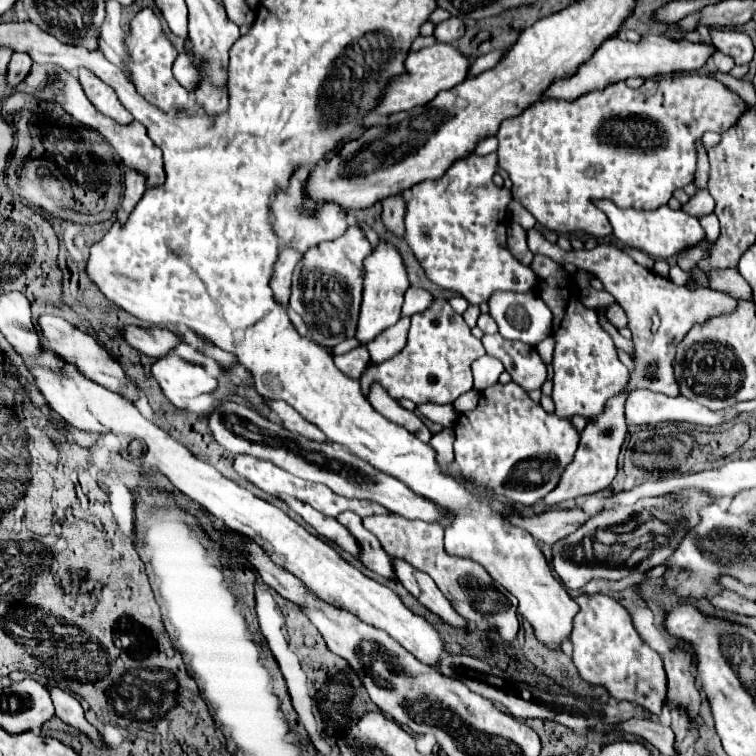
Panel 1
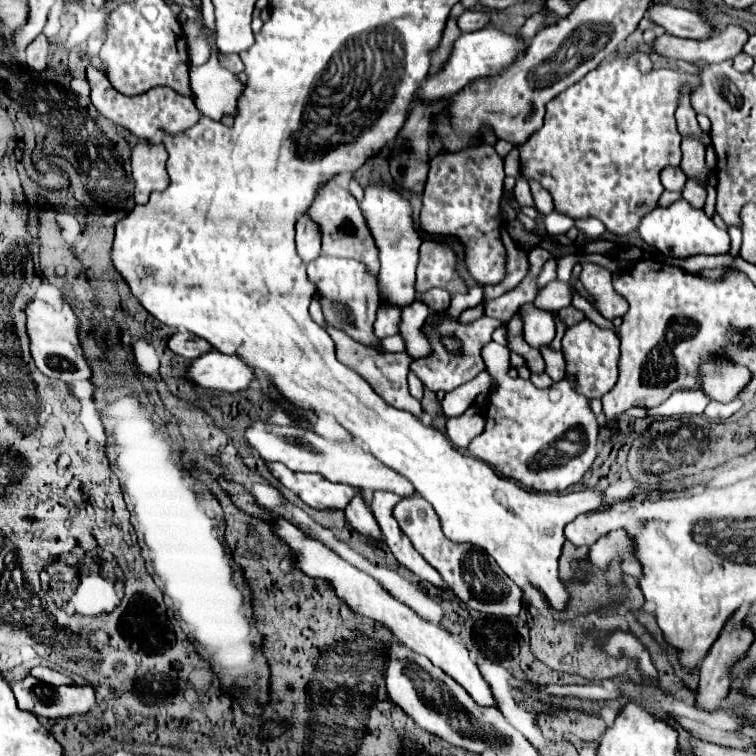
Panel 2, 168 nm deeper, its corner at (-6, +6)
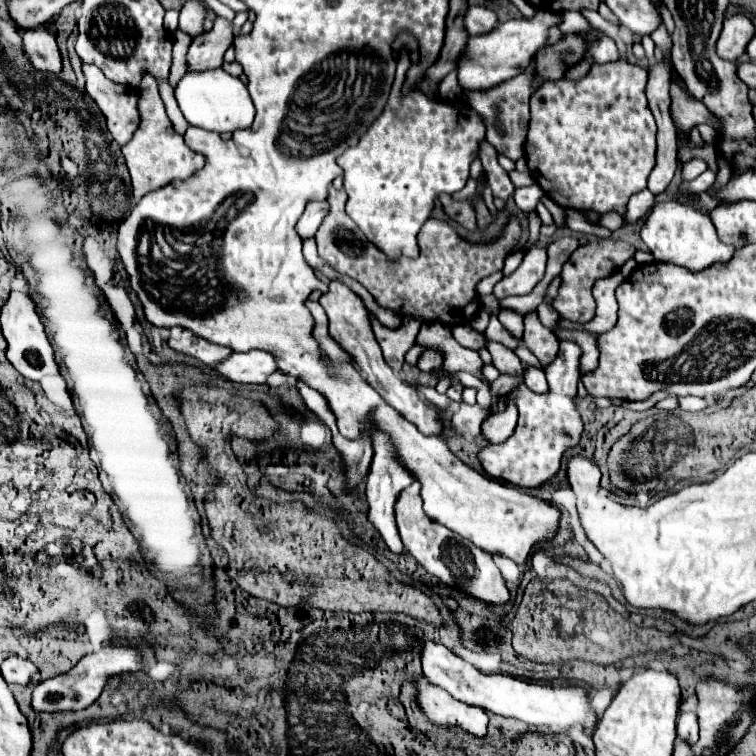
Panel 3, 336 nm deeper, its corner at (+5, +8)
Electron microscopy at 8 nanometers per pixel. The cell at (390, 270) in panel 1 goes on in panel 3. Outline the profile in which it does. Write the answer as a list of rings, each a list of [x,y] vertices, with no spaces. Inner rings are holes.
[[[406,56],[397,60],[390,98],[382,114],[374,120],[374,124],[360,138],[360,142],[348,148],[338,158],[338,164],[344,168],[344,190],[348,194],[346,212],[364,232],[364,236],[376,248],[380,248],[390,262],[402,256],[418,258],[416,234],[426,222],[426,218],[430,216],[430,210],[434,206],[438,192],[456,192],[464,188],[470,162],[476,156],[478,142],[484,138],[484,132],[486,132],[482,118],[466,104],[452,106],[442,100],[434,102],[420,92],[408,92],[402,98],[400,88],[403,87],[408,66],[410,66],[410,60]]]

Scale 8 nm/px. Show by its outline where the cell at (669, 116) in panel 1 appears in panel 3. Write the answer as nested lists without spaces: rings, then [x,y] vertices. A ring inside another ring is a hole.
[[[620,58],[616,62],[594,64],[580,80],[564,78],[558,82],[546,82],[532,92],[524,154],[532,178],[560,208],[596,212],[600,216],[618,212],[624,218],[630,196],[646,188],[648,174],[656,160],[656,122],[644,94],[646,82],[646,68]]]

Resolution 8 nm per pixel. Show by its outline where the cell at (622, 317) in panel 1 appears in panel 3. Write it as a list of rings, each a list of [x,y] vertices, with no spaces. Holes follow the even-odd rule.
[[[598,238],[598,240],[592,240],[584,246],[578,246],[572,256],[568,258],[568,262],[562,266],[562,286],[560,286],[560,292],[558,292],[558,298],[554,300],[554,308],[560,312],[562,318],[570,320],[570,322],[576,322],[576,324],[586,324],[594,318],[594,310],[596,310],[596,302],[592,298],[592,286],[594,286],[594,280],[596,278],[602,278],[602,276],[610,276],[612,272],[620,270],[622,264],[626,262],[626,256],[634,256],[636,254],[636,248],[628,242],[622,242],[622,240],[612,240],[612,238]]]

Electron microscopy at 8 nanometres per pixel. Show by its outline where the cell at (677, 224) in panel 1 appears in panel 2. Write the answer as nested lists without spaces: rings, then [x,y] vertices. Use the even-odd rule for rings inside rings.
[[[683,198],[667,208],[655,208],[653,212],[649,212],[639,224],[639,234],[649,246],[671,258],[689,258],[697,254],[727,254],[731,248],[731,238],[727,230],[717,228],[703,210],[693,208]]]

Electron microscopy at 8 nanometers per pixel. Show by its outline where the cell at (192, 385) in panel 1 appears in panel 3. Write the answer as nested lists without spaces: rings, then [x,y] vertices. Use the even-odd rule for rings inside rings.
[[[250,350],[250,352],[234,352],[226,358],[226,362],[220,362],[220,366],[212,366],[222,378],[238,384],[264,384],[266,378],[276,372],[276,362],[270,354],[262,350]]]

